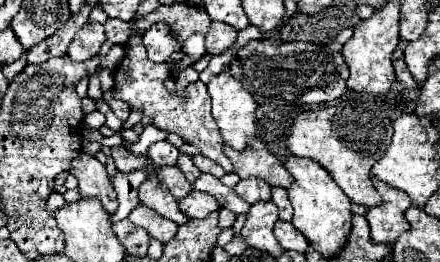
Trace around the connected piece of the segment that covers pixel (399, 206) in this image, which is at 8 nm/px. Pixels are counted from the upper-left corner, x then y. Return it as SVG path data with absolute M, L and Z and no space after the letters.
M373 178L373 186L381 196L381 204L369 208L365 216L371 226L371 240L395 244L399 234L403 234L405 228L409 228L403 214L411 206L411 198L377 178Z

